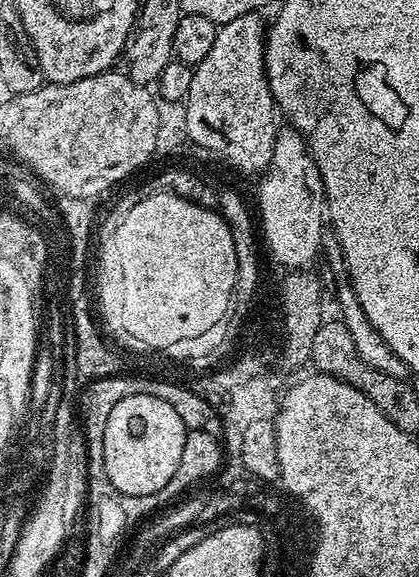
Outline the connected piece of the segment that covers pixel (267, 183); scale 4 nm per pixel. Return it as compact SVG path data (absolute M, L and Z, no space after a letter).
M285 128L277 133L274 156L270 156L270 164L260 180L258 226L262 231L263 245L264 242L268 245L274 261L288 266L284 268L311 267L311 262L321 257L320 245L326 229L326 199L318 164L297 130Z

